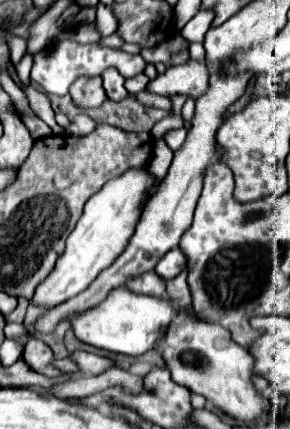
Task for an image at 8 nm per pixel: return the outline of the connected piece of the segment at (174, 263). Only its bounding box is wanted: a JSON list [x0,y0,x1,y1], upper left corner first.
[155,248,187,280]

